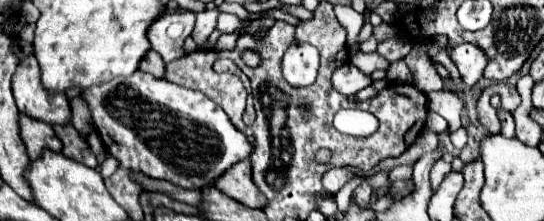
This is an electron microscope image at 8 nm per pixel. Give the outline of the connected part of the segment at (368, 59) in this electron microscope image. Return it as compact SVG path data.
M358 51L352 59L350 59L350 63L354 65L354 67L358 67L358 69L362 69L364 73L372 73L372 71L376 71L376 69L388 69L388 61L384 59L384 57L380 57L378 53L362 53L362 51Z

